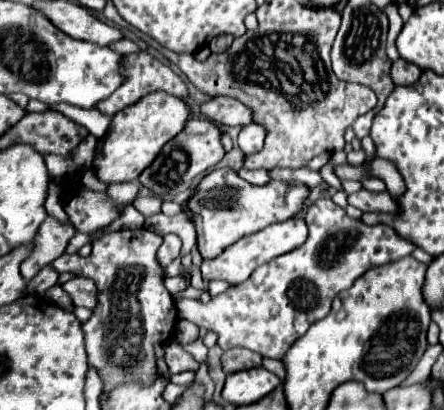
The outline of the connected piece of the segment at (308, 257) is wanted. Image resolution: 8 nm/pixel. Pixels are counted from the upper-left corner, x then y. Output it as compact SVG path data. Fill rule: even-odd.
M330 198L316 200L308 208L304 220L308 224L310 234L308 234L308 240L300 248L296 248L288 254L282 254L282 256L270 260L268 264L260 266L258 270L254 270L254 274L244 284L230 286L222 294L212 296L212 300L208 304L202 304L200 300L192 300L192 298L176 300L178 314L182 318L186 318L188 322L192 322L200 328L206 328L208 332L216 332L218 346L222 350L248 348L252 352L258 352L264 358L282 360L282 354L286 354L286 350L294 344L294 340L298 340L316 320L324 318L330 312L330 304L338 292L350 288L354 284L354 280L360 278L366 270L388 264L388 262L396 262L404 256L408 256L416 248L408 240L402 240L390 226L384 226L384 224L366 226L364 222L350 218L344 212L344 208L336 206Z

